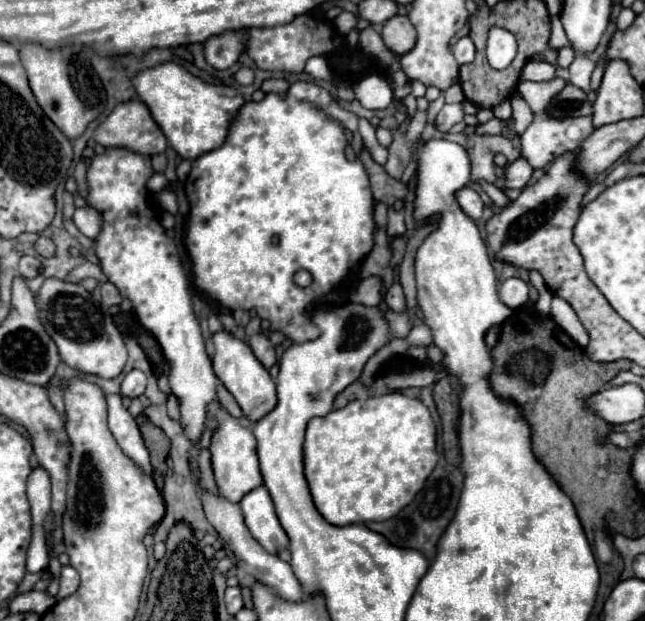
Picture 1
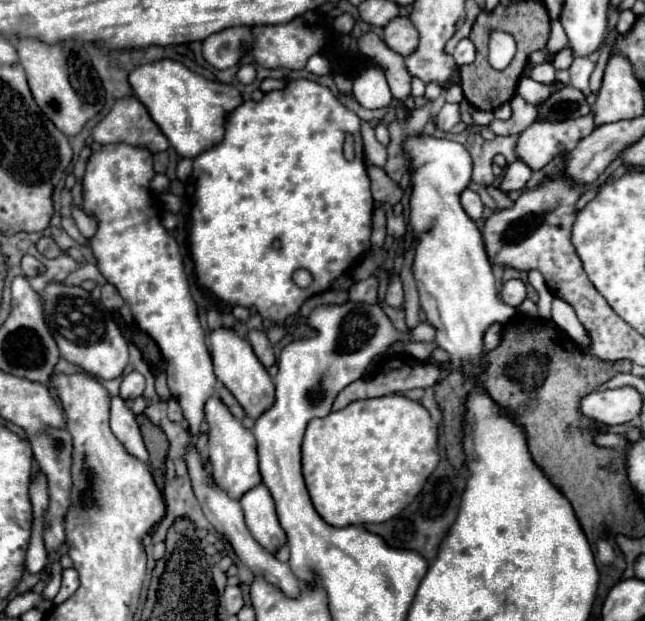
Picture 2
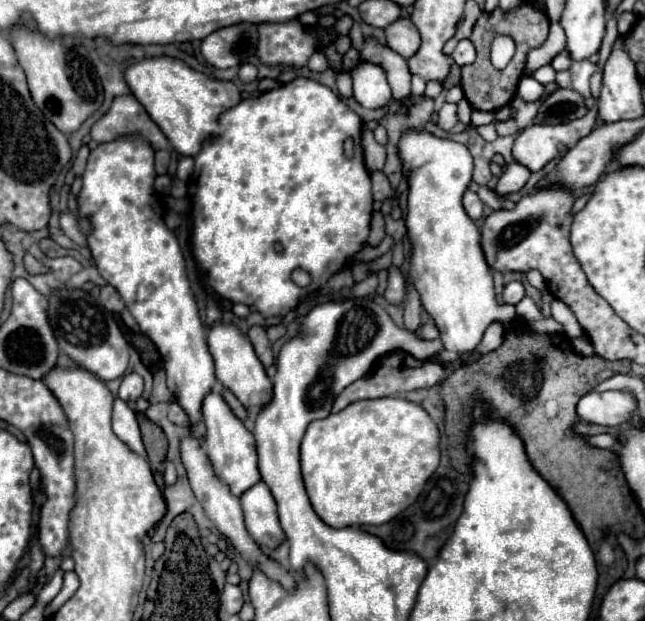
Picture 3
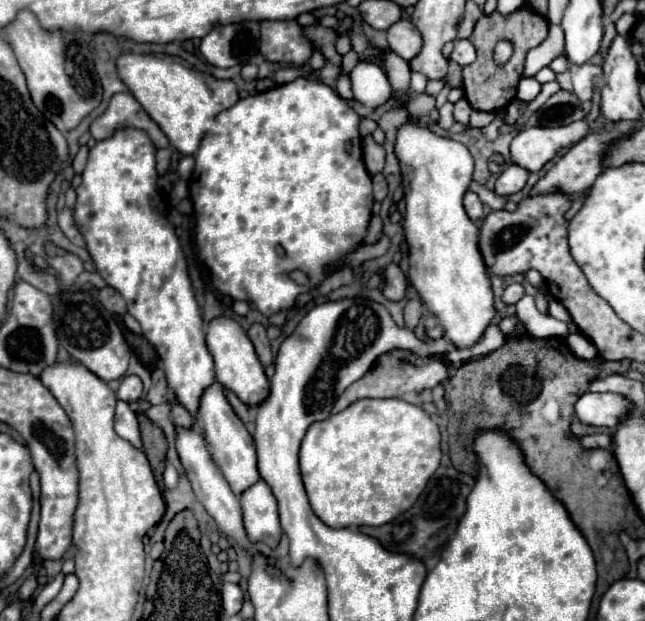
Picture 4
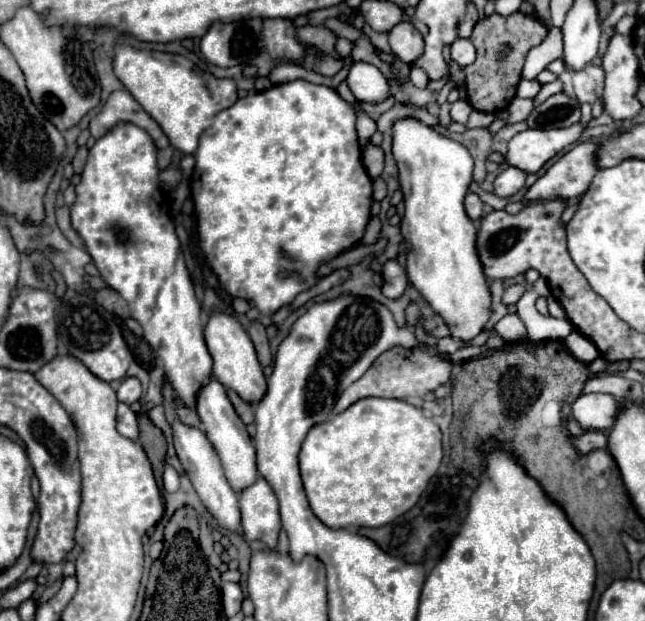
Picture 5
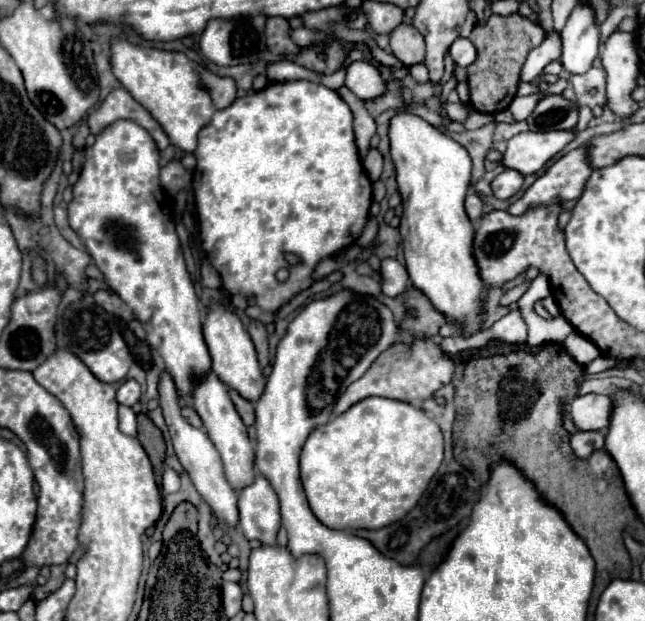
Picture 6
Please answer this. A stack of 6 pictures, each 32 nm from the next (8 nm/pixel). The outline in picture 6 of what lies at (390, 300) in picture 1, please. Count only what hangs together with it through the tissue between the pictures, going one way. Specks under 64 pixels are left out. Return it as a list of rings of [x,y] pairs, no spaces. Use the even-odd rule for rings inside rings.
[[[386,258],[380,268],[382,274],[382,292],[390,298],[400,296],[408,288],[408,272],[394,258]]]

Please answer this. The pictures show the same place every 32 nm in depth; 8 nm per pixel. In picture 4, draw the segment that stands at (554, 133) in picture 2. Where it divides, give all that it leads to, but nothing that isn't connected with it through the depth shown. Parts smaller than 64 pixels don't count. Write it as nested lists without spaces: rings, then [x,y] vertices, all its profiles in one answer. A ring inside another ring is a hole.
[[[595,78],[592,112],[590,112],[586,118],[576,120],[576,122],[568,124],[568,126],[556,126],[556,128],[544,128],[544,126],[534,126],[534,128],[532,128],[532,126],[528,126],[528,128],[520,130],[520,132],[516,134],[516,138],[512,140],[512,146],[510,146],[512,162],[514,162],[514,164],[520,164],[520,166],[526,168],[528,172],[538,172],[538,170],[540,170],[546,162],[550,162],[562,148],[568,148],[568,146],[580,142],[580,140],[588,134],[592,122],[600,116],[600,99],[600,87],[598,79]]]

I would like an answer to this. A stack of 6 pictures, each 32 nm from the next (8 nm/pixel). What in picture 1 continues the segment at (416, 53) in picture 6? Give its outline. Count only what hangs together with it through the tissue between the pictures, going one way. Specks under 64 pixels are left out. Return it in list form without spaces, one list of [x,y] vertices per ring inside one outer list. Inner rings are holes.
[[[396,14],[384,22],[382,40],[384,40],[386,48],[390,48],[392,52],[404,54],[404,52],[410,52],[416,44],[416,30],[410,24],[408,16]]]

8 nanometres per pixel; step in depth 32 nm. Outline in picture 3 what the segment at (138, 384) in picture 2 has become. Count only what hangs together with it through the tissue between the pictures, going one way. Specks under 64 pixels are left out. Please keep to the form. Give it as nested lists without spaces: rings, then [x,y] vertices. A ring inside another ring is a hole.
[[[132,372],[132,374],[126,374],[126,376],[122,378],[118,396],[128,402],[128,400],[140,398],[140,396],[142,396],[142,390],[144,390],[144,380],[142,380],[142,376],[136,374],[136,372]]]

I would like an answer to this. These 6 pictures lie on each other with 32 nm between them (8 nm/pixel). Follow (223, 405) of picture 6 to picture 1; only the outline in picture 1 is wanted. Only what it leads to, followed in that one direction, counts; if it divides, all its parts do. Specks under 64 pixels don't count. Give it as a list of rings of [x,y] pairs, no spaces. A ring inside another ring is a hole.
[[[212,402],[210,404],[210,418],[218,424],[212,436],[212,444],[210,444],[210,452],[212,452],[212,468],[214,468],[214,476],[216,476],[216,484],[220,494],[228,500],[228,502],[240,502],[250,490],[262,486],[262,474],[258,468],[258,456],[256,456],[256,438],[252,436],[252,432],[244,426],[240,426],[240,422],[232,416],[228,416],[228,412],[224,412],[220,408],[220,404]]]

